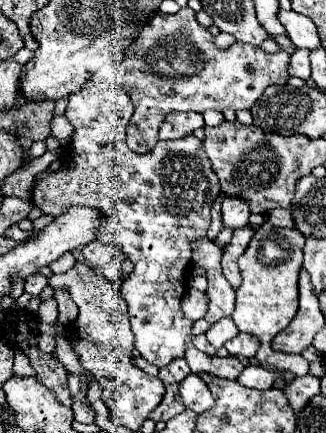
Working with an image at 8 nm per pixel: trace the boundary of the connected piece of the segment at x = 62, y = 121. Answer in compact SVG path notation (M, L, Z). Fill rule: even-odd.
M54 116L50 128L52 128L50 134L52 134L54 138L58 138L60 146L62 146L62 148L68 148L68 146L70 146L70 138L72 138L72 126L68 124L68 120L66 120L64 116Z

